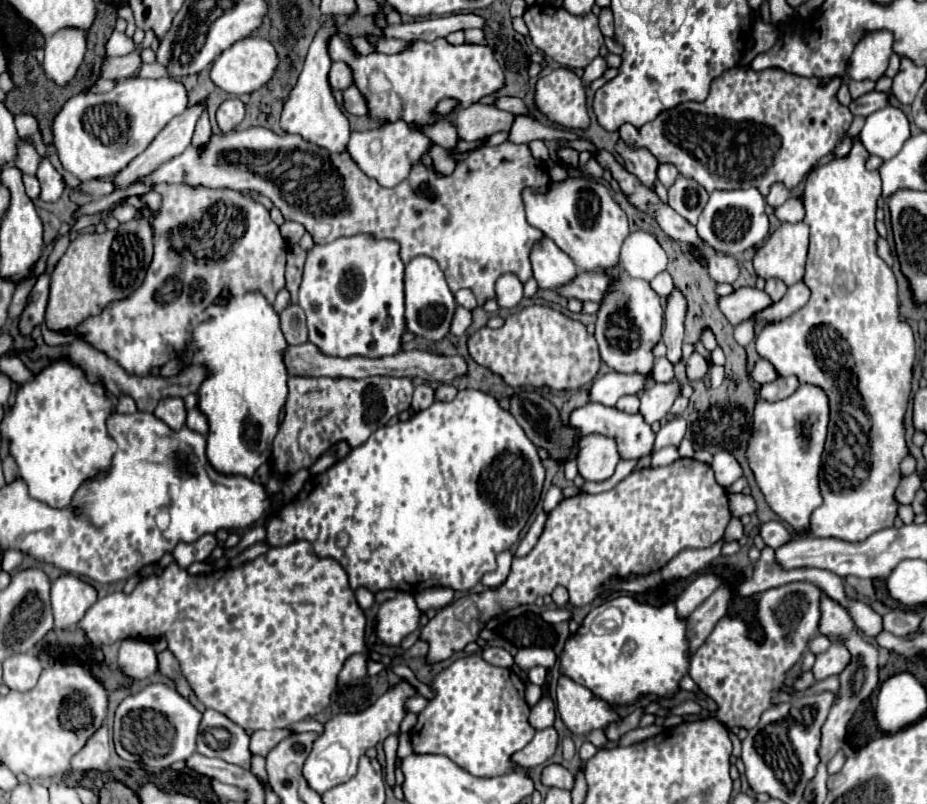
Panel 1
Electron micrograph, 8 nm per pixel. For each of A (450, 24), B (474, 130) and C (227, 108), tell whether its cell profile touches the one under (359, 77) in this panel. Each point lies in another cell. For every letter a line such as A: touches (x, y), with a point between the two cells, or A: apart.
A: touches (427, 40)
B: touches (462, 109)
C: apart

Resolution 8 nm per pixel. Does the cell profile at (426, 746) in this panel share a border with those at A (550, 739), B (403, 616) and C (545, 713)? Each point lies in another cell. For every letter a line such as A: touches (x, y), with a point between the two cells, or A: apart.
A: touches (519, 750)
B: apart
C: touches (528, 720)

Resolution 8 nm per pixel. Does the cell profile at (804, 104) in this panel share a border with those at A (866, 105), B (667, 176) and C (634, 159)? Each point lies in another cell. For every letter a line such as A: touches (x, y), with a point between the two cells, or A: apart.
A: touches (850, 110)
B: touches (672, 164)
C: touches (641, 147)

